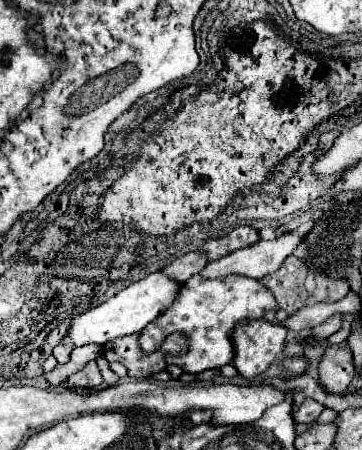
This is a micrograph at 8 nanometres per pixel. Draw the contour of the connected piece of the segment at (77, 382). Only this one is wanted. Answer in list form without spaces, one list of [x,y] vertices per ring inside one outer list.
[[[88,362],[80,372],[72,374],[68,380],[66,380],[66,386],[68,388],[98,388],[102,384],[102,374],[96,366],[96,362]]]

